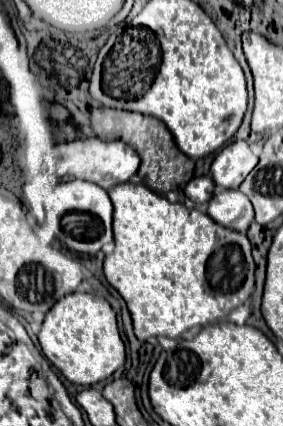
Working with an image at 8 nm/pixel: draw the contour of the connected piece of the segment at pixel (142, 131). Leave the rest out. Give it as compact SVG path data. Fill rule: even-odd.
M96 108L90 114L90 126L100 140L124 140L126 144L130 144L142 160L138 168L138 176L150 190L158 194L184 188L184 184L194 174L194 160L178 150L168 128L152 116L144 116L138 112L126 112L126 110L114 110L114 108Z

